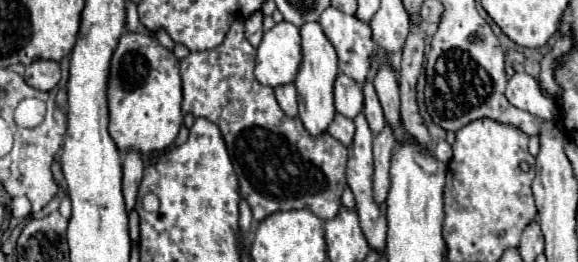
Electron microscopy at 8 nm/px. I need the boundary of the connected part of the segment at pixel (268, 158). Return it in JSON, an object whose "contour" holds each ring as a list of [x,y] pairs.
{"contour":[[[235,22],[223,44],[219,44],[213,50],[191,52],[187,58],[183,58],[181,78],[183,78],[183,96],[187,96],[183,98],[183,112],[193,114],[195,118],[203,116],[219,126],[239,180],[239,194],[241,198],[247,198],[253,218],[257,222],[273,212],[293,208],[307,208],[321,220],[335,218],[341,212],[341,194],[347,186],[345,166],[349,160],[349,152],[333,136],[323,134],[319,138],[313,138],[303,128],[299,118],[285,116],[285,112],[279,108],[275,100],[273,88],[259,84],[253,76],[255,54],[257,50],[247,42],[243,34],[243,22]]]}

